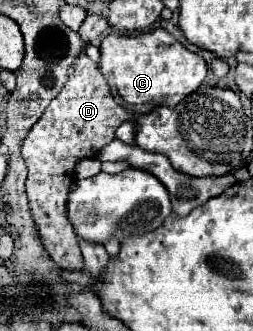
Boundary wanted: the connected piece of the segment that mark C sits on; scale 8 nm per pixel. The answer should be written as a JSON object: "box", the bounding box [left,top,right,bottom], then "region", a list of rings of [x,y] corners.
{"box":[99,28,207,114],"region":[[[163,28],[137,36],[105,36],[99,50],[99,68],[111,92],[119,94],[135,114],[147,114],[157,106],[177,106],[187,94],[195,92],[207,76],[207,62]]]}

